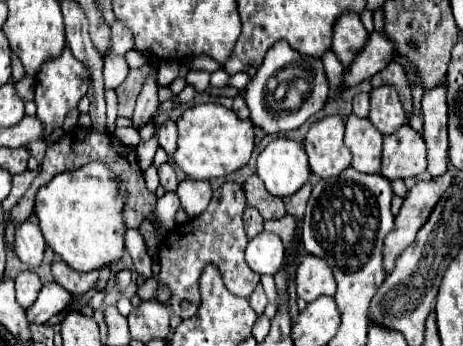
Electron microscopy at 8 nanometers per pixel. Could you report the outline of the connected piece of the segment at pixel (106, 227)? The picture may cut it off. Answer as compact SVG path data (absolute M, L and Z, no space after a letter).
M101 163L61 173L35 195L35 217L47 247L53 249L75 271L93 271L111 265L123 253L125 223L121 217L123 199L117 177Z

